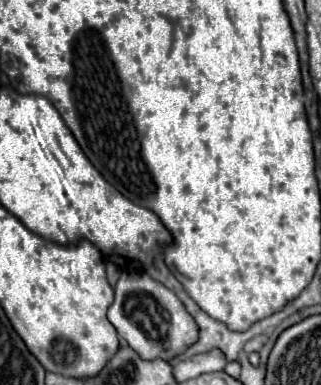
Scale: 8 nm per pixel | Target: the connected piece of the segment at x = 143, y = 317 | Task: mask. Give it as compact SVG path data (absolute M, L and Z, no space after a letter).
M123 273L119 277L107 319L117 329L117 335L125 339L129 347L145 361L173 361L199 341L199 327L179 297L163 283L151 279L147 273Z

